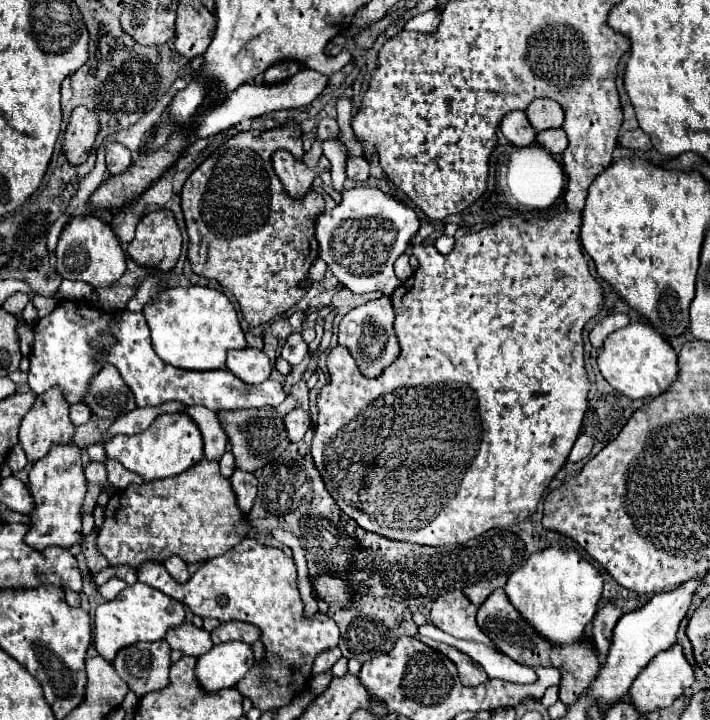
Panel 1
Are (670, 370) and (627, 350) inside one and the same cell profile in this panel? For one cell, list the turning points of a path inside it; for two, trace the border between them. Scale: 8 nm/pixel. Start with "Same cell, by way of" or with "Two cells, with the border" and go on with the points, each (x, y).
Same cell, by way of (654, 345)

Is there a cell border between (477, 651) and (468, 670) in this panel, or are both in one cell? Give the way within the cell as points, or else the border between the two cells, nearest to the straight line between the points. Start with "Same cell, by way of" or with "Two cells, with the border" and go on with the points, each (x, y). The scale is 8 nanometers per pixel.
Two cells, with the border (419, 636), (430, 637), (431, 639), (448, 643), (459, 649), (459, 651), (470, 655), (477, 663), (483, 666), (483, 669), (485, 669), (490, 678)

